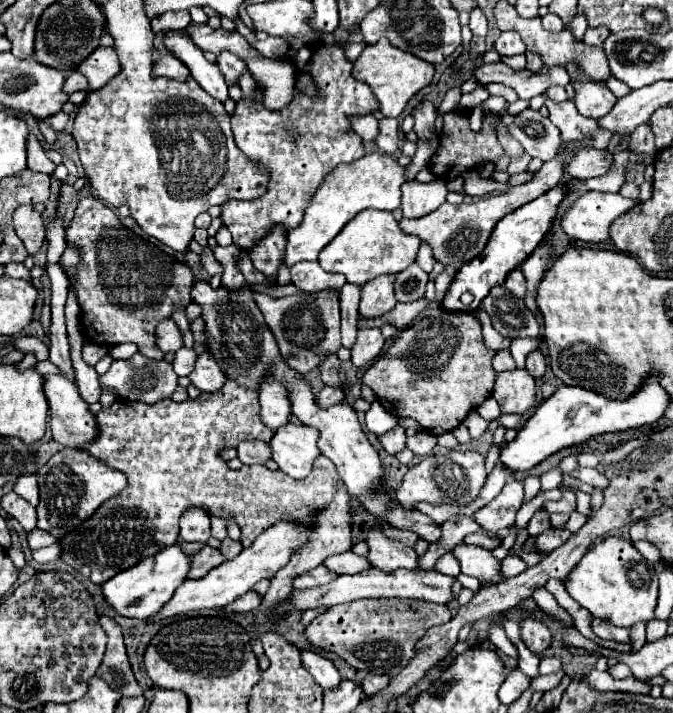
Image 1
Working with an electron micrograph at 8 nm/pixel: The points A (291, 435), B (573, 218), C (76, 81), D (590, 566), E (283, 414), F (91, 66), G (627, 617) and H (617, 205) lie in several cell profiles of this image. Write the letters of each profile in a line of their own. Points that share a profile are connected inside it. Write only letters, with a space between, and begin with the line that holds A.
A
B H
C
D G
E
F

